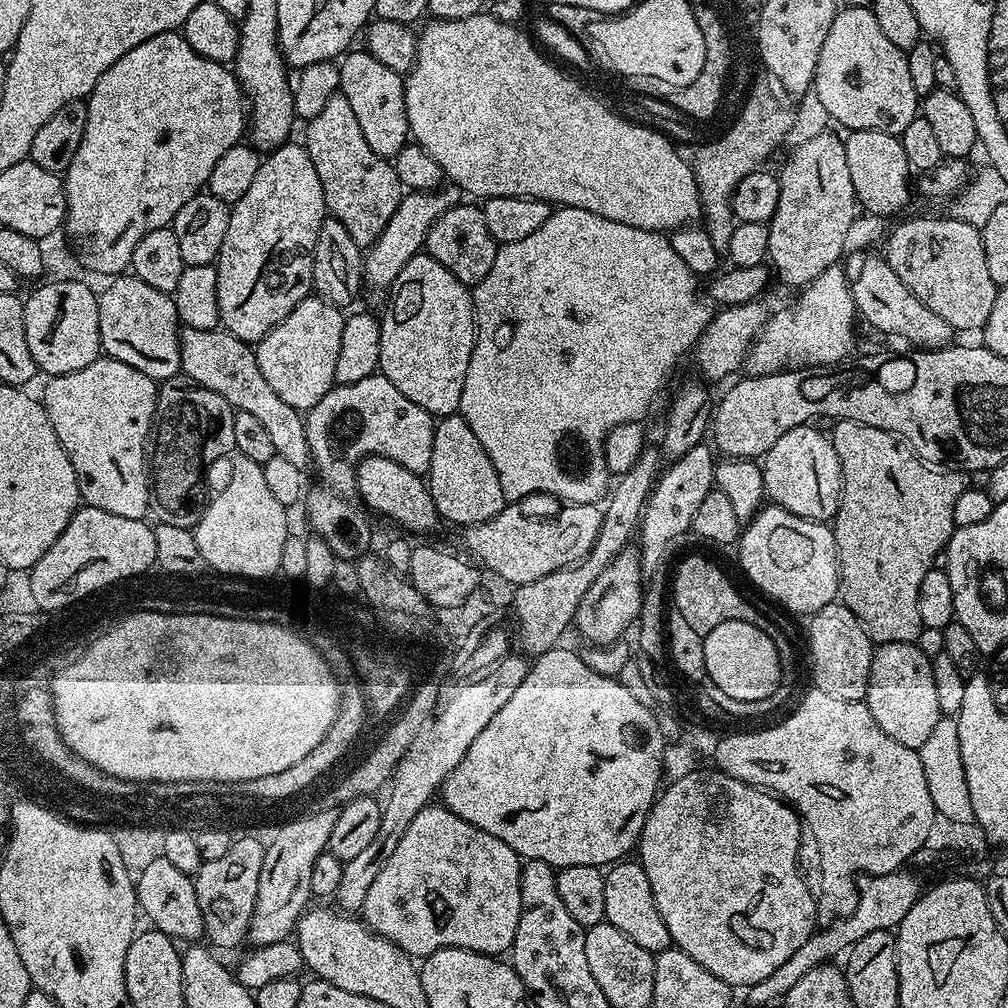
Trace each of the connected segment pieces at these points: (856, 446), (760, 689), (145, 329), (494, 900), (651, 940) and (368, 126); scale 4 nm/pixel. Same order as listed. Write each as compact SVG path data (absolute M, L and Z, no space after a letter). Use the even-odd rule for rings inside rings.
M837 420L831 425L830 439L834 450L838 454L840 463L840 505L834 517L834 531L836 534L836 561L840 564L840 590L839 599L858 618L858 622L866 630L866 634L872 640L873 645L893 644L914 644L918 638L921 628L924 627L922 618L918 618L918 586L922 586L922 578L937 563L936 555L943 553L948 546L948 540L952 537L957 527L956 503L960 500L963 492L969 491L969 477L960 470L941 470L936 466L929 466L912 451L907 440L896 435L895 432L888 432L885 428L875 428L859 424L853 420Z
M727 620L704 636L704 670L723 693L746 702L762 701L780 686L780 659L774 642L745 620Z
M120 274L109 279L99 293L100 347L111 359L134 366L151 380L163 382L180 372L181 323L171 295L146 286L138 277Z
M429 806L406 827L394 854L386 858L386 864L371 883L362 919L373 932L397 944L406 955L423 958L448 945L479 945L476 943L488 928L476 924L472 912L478 911L481 904L492 907L493 914L500 916L500 944L508 950L520 917L521 867L522 857L510 850L502 838L478 830L478 826L458 818L449 808ZM452 908L464 908L460 912L464 919L460 932L452 932Z
M632 858L617 860L604 872L604 885L606 886L604 918L607 923L618 926L618 930L622 930L622 934L626 934L626 938L638 942L638 946L642 946L642 950L647 952L655 954L673 947L670 930L666 930L666 922L662 922L662 914L658 914L658 906L654 902L654 890L650 886L650 878L646 878L646 870L640 863Z
M352 50L339 61L340 93L350 102L358 127L374 154L385 158L396 157L410 142L408 119L406 118L406 98L404 97L404 76L382 66L366 50Z

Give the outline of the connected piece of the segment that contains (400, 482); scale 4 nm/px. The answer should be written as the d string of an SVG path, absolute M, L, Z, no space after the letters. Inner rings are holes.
M365 456L356 465L356 490L359 499L373 513L376 511L410 530L428 532L438 524L436 507L432 495L428 492L425 477L421 473L406 470L406 466L398 466L398 462L390 458Z

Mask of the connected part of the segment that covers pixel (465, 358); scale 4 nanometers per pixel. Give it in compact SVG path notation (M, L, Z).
M421 254L410 258L402 266L398 278L394 278L392 288L386 297L380 320L380 367L379 371L414 406L422 406L434 418L443 418L460 410L462 386L466 382L466 366L470 366L470 354L476 341L476 310L472 307L472 292L469 285L458 282L442 262L432 256Z

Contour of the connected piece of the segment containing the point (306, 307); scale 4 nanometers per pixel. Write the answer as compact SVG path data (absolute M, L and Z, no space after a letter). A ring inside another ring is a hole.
M309 294L255 345L258 370L286 406L313 408L336 384L334 365L338 363L338 346L342 346L344 318L337 305L319 294Z

